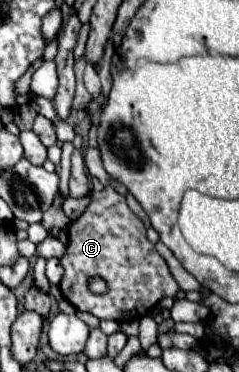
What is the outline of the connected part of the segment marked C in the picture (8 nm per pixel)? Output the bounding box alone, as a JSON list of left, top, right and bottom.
[60,186,180,322]

